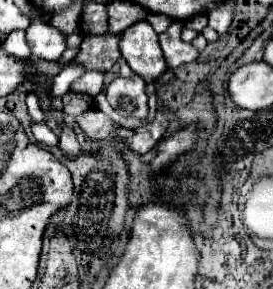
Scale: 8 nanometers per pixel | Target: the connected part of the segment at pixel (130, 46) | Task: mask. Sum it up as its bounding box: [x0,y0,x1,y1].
[119,19,167,81]

